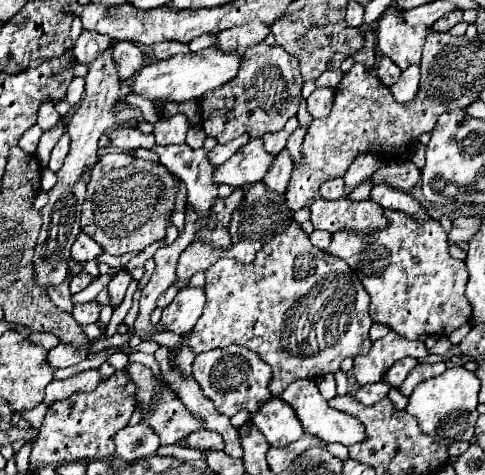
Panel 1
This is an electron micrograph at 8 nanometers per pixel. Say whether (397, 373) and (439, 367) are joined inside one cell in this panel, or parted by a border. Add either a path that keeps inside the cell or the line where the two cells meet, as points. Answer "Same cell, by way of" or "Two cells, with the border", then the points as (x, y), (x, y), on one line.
Two cells, with the border (399, 389), (418, 363)

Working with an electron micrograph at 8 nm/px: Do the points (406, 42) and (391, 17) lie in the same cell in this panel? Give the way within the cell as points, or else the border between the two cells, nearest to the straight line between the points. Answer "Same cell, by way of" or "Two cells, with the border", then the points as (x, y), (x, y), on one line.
Same cell, by way of (395, 30)

